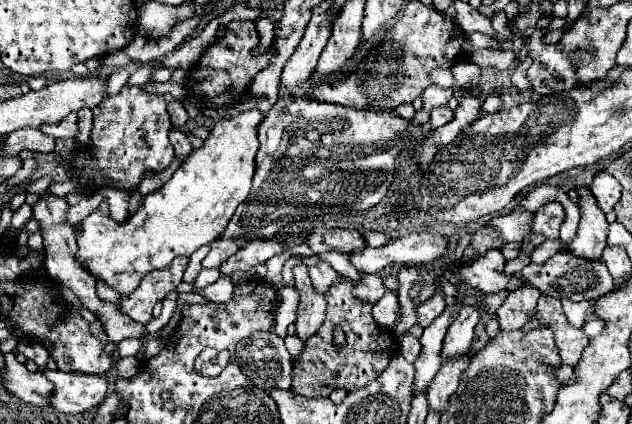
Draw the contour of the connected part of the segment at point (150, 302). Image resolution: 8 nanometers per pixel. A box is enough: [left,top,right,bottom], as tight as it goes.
[121,264,187,324]

